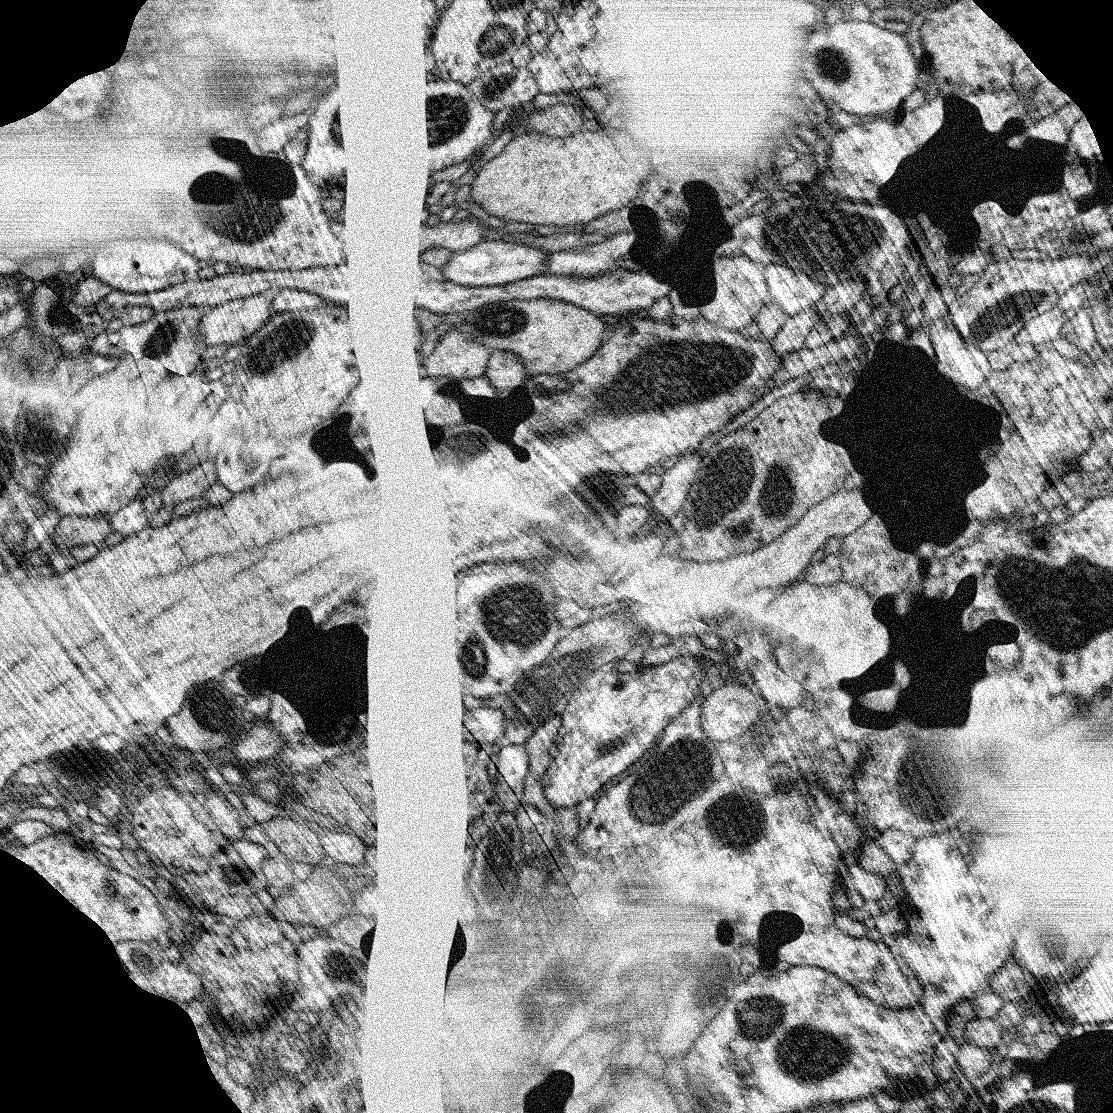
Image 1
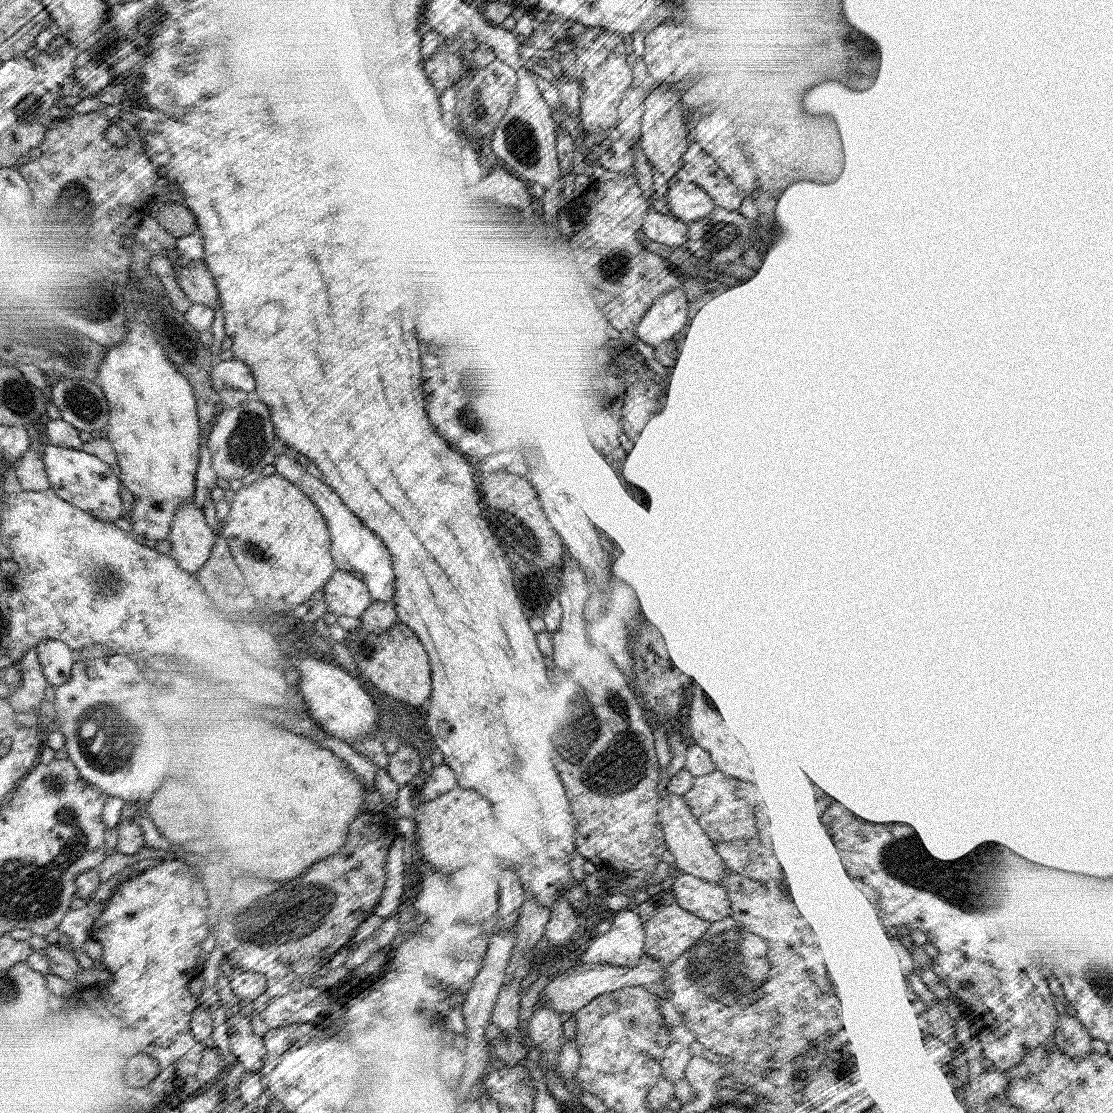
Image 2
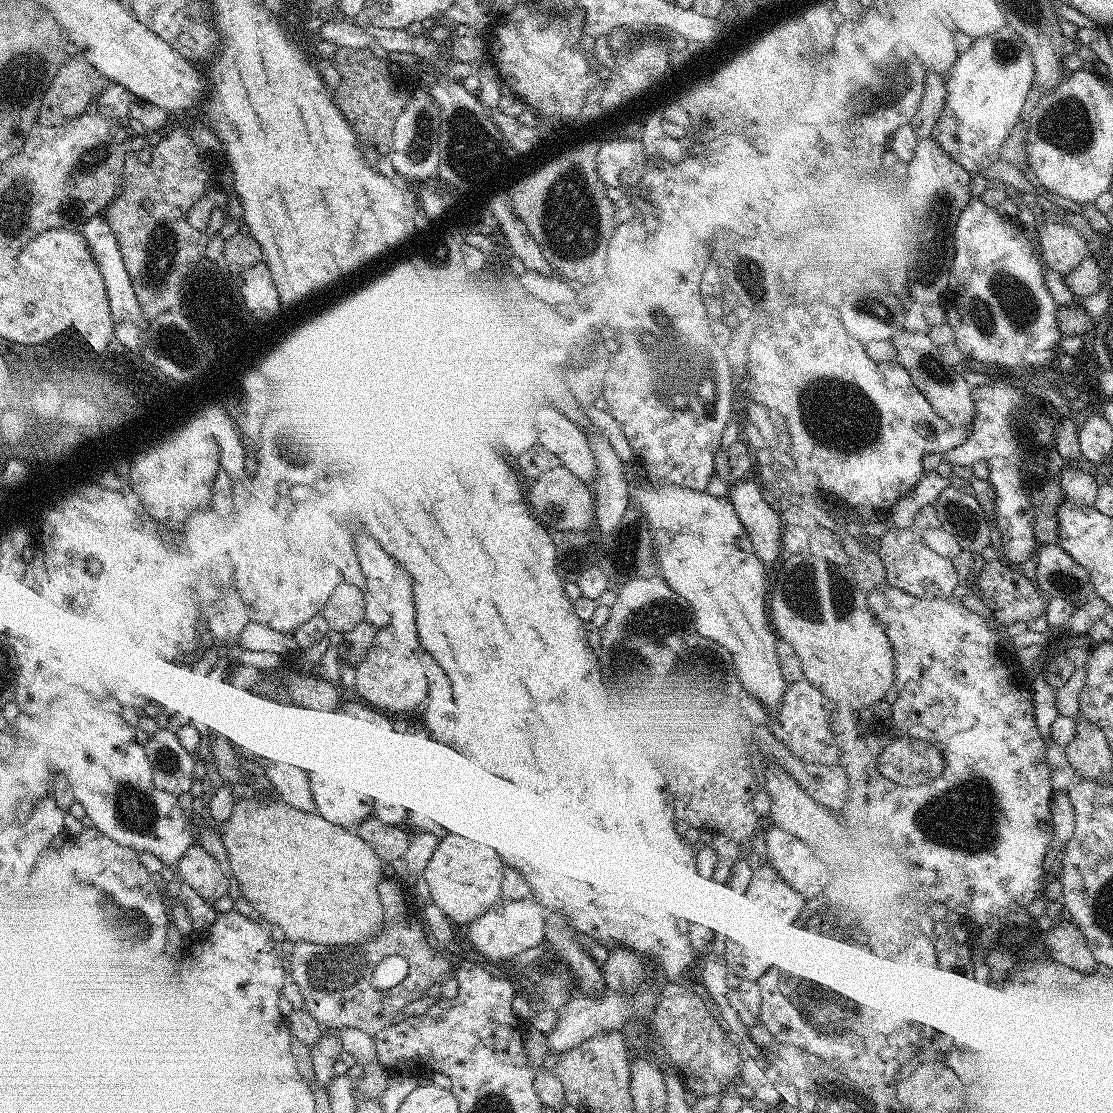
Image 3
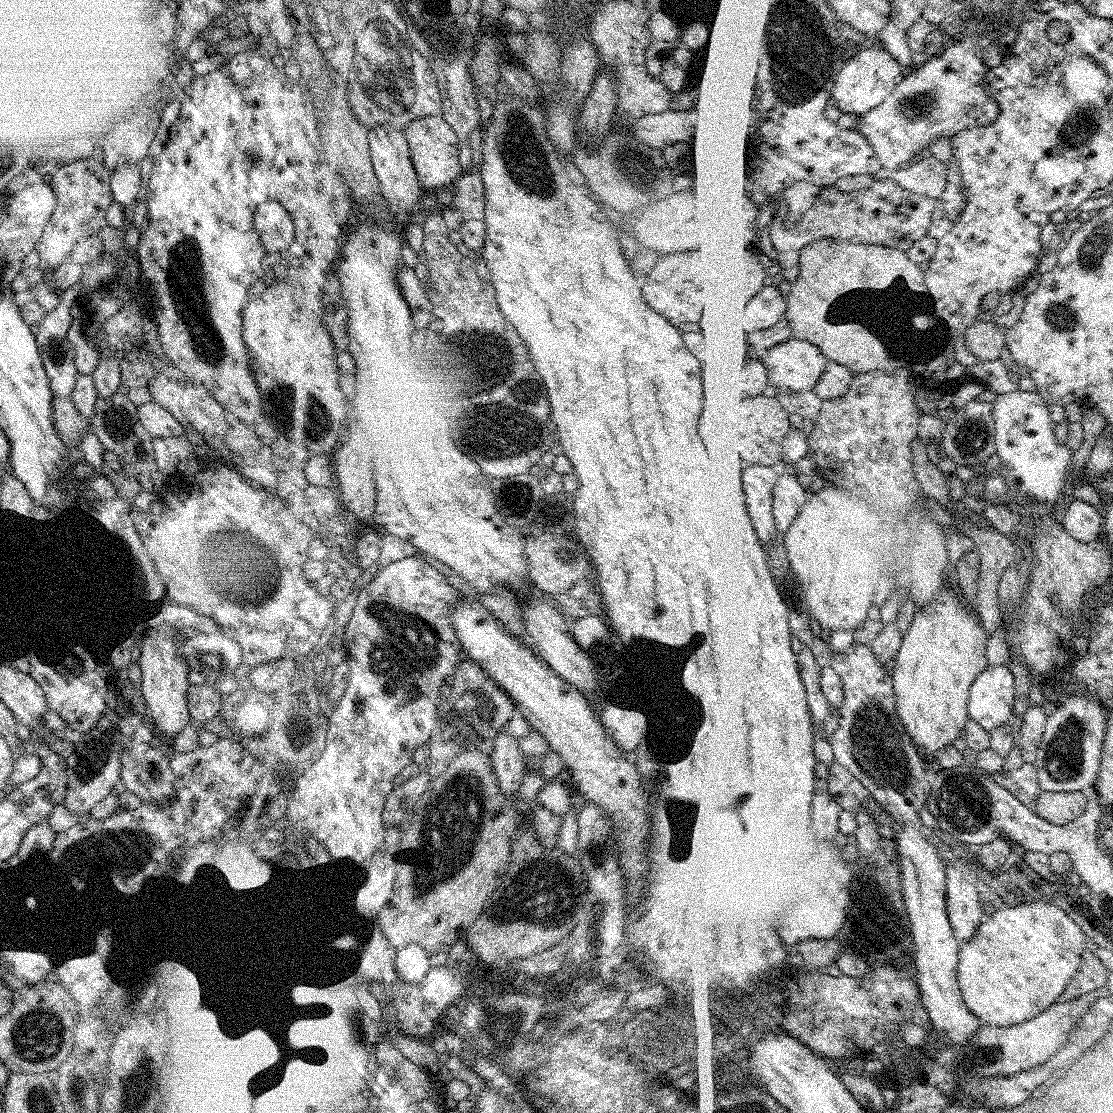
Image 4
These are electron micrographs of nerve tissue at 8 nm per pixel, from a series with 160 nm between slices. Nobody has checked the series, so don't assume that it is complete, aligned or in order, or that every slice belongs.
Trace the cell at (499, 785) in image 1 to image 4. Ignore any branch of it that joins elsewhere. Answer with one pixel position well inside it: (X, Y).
(401, 802)

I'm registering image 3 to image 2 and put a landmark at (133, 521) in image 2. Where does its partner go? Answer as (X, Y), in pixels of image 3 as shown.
(141, 479)

